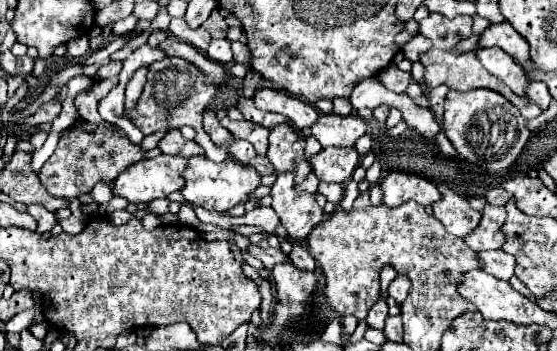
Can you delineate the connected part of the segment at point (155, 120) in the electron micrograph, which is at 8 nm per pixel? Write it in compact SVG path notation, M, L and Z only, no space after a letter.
M165 57L163 61L157 61L149 67L149 77L147 77L145 89L139 97L139 103L135 109L127 109L125 117L131 119L135 123L135 127L141 129L143 135L151 135L161 129L173 129L173 127L179 129L183 125L189 125L197 131L195 143L199 147L203 147L205 155L211 161L219 163L229 155L225 149L217 149L217 145L209 139L209 135L205 133L203 123L201 123L203 111L205 111L205 107L209 107L211 99L215 97L215 91L217 91L217 87L203 85L203 75L199 75L199 71L195 71L195 67L191 67L189 63L183 63L183 59Z

